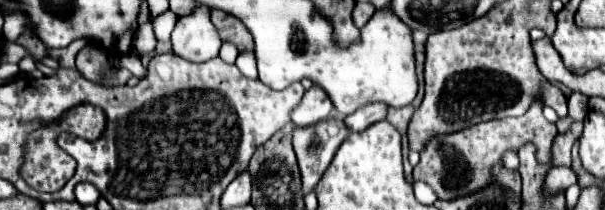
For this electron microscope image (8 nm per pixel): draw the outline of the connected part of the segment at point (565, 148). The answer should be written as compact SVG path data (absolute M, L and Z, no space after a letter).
M575 121L569 133L555 137L555 141L553 141L553 161L551 163L571 167L571 147L581 137L581 131L583 131L583 123Z

